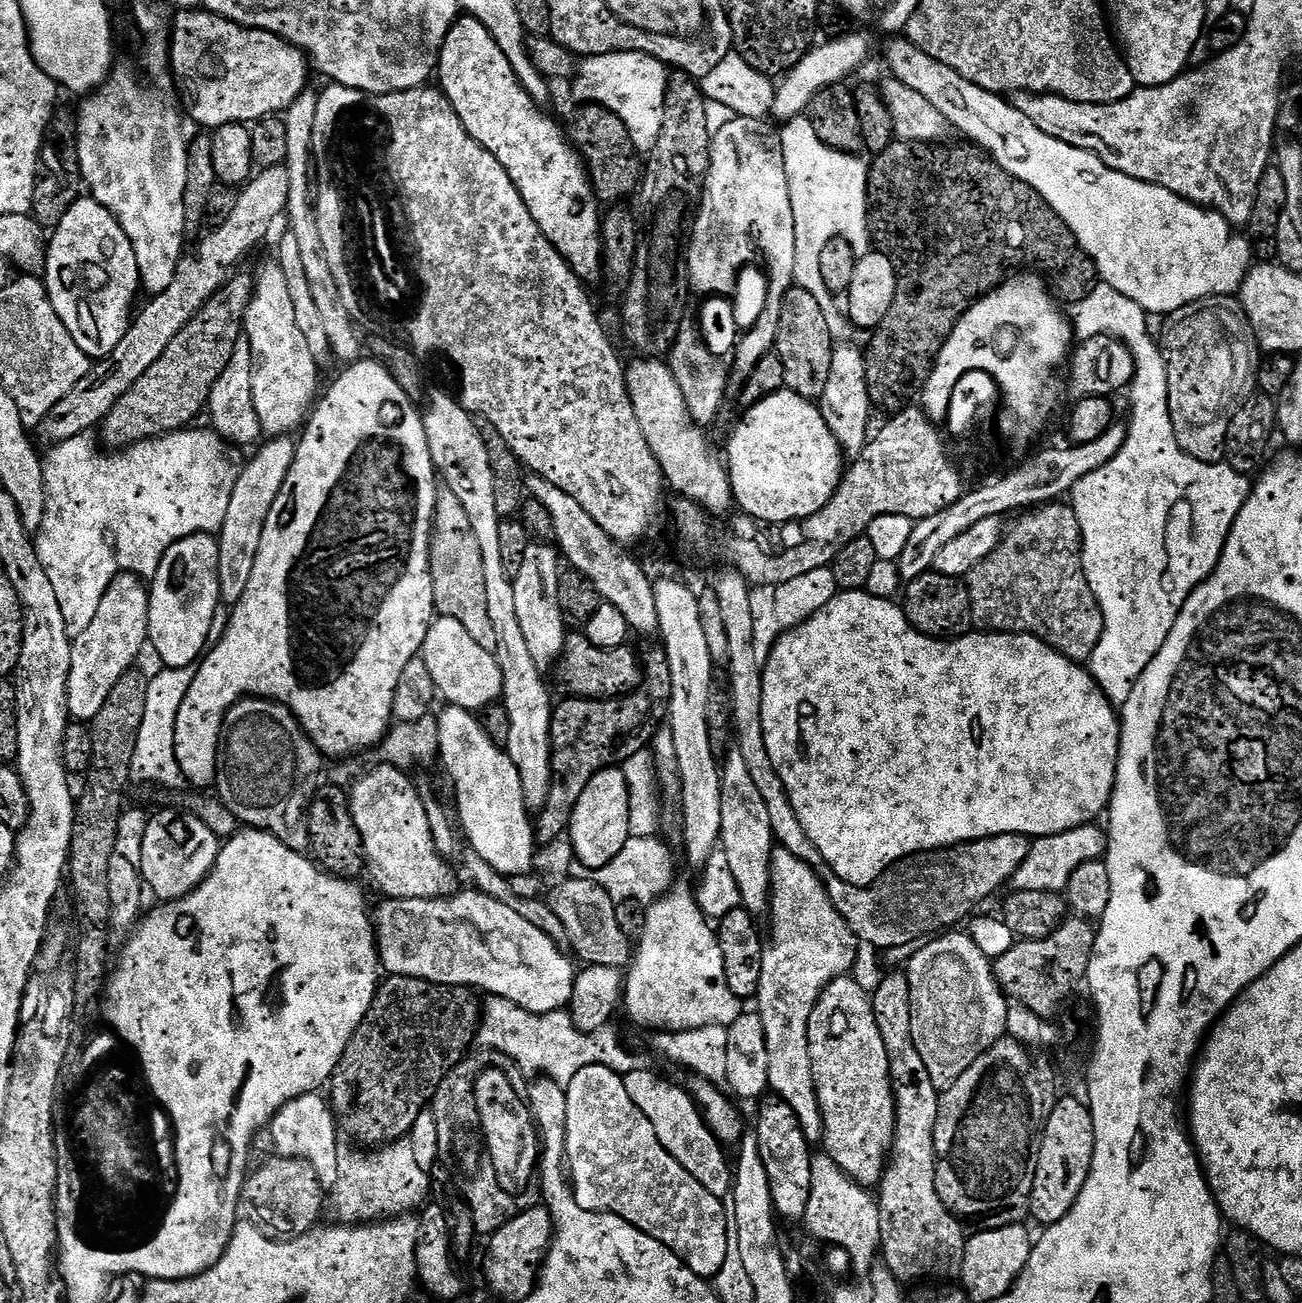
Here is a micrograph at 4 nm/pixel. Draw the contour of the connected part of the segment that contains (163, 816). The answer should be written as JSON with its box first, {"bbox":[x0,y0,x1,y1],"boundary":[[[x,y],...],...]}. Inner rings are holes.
{"bbox":[139,808,221,901],"boundary":[[[168,808],[165,812],[158,813],[157,816],[152,814],[148,817],[145,837],[142,838],[142,860],[139,872],[143,876],[147,891],[151,894],[153,892],[157,896],[155,898],[157,901],[183,900],[191,897],[192,893],[207,881],[208,875],[216,866],[216,859],[221,850],[221,837],[216,836],[214,830],[210,830],[210,826],[206,826],[206,822],[201,820],[195,811],[175,812],[174,809]]]}

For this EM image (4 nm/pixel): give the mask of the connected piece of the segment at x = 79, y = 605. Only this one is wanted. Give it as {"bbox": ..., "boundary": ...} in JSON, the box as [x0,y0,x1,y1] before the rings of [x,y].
{"bbox":[34,426,242,638],"boundary":[[[189,426],[179,432],[171,432],[168,436],[157,436],[155,440],[141,440],[139,444],[134,444],[130,448],[117,451],[112,456],[103,456],[96,449],[96,444],[91,440],[91,435],[83,435],[62,441],[47,449],[47,454],[43,457],[44,481],[46,482],[46,518],[43,519],[40,531],[35,535],[34,543],[36,553],[50,577],[50,583],[54,586],[54,594],[58,594],[58,602],[62,606],[62,618],[66,618],[66,630],[69,637],[75,638],[90,626],[90,621],[94,619],[94,614],[98,614],[98,605],[102,602],[102,594],[114,582],[116,576],[122,572],[131,572],[141,578],[151,578],[155,576],[166,550],[174,546],[182,538],[192,536],[196,532],[206,532],[209,534],[219,533],[222,522],[226,522],[226,510],[230,510],[230,497],[234,495],[234,486],[240,477],[242,467],[241,461],[236,461],[237,449],[228,441],[221,438],[215,430],[203,432],[197,426]]]}

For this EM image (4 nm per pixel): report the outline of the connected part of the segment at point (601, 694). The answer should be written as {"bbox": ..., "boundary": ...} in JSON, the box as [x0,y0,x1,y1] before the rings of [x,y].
{"bbox":[558,630,644,700],"boundary":[[[580,630],[573,631],[564,641],[564,655],[558,661],[560,668],[560,680],[569,688],[571,695],[576,698],[586,700],[615,700],[617,696],[628,696],[639,688],[644,681],[644,666],[641,653],[636,653],[634,649],[627,648],[626,645],[617,643],[615,646],[604,646],[599,648],[594,641]]]}

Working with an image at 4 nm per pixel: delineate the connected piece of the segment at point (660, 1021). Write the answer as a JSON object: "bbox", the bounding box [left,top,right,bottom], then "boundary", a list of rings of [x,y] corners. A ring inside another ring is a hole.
{"bbox":[623,882,742,1032],"boundary":[[[676,882],[664,896],[647,905],[647,910],[646,930],[642,930],[626,968],[623,1011],[628,1011],[634,1023],[660,1032],[685,1032],[702,1026],[729,1028],[742,1014],[742,1001],[726,986],[720,937],[700,908],[697,893]]]}

